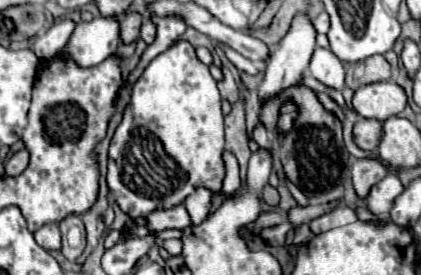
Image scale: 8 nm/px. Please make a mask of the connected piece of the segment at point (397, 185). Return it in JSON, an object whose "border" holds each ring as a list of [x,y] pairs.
{"border":[[[388,174],[386,178],[382,178],[372,190],[370,196],[366,198],[366,206],[372,214],[384,214],[390,212],[394,206],[394,200],[404,192],[404,186],[400,182],[398,176]]]}

